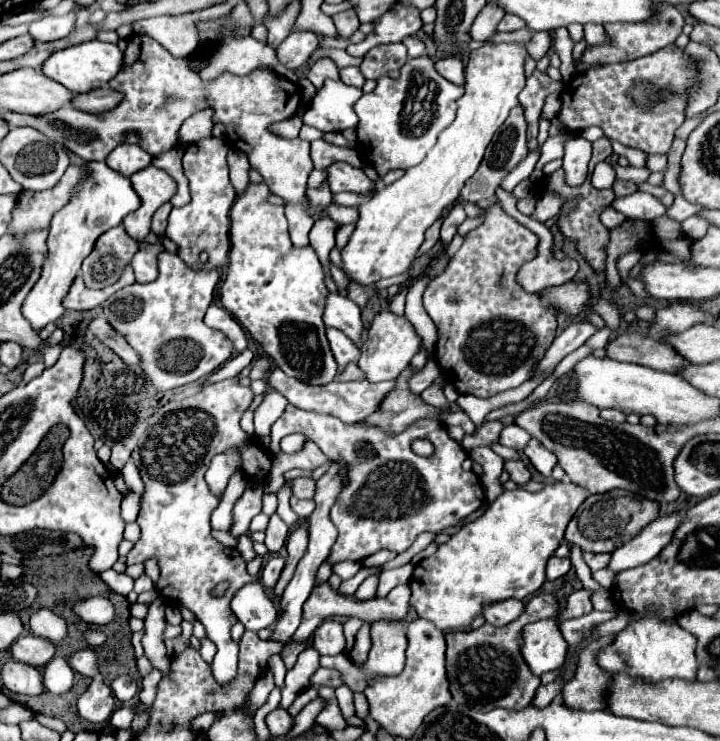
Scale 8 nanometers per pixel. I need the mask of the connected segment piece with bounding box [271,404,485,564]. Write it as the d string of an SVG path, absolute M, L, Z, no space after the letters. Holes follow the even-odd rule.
M289 404L283 416L271 428L271 450L281 452L279 440L293 432L301 432L313 440L331 462L337 460L347 466L347 482L339 494L339 500L331 508L331 520L339 530L337 542L327 558L331 564L343 560L359 562L381 548L405 552L421 532L439 534L445 528L461 522L485 502L479 476L461 468L467 452L459 442L447 436L447 428L439 420L417 420L411 424L411 428L407 428L407 432L387 436L385 432L379 432L379 428L343 424L327 414L305 412ZM413 438L431 440L435 454L429 458L413 454ZM371 474L373 482L369 482Z

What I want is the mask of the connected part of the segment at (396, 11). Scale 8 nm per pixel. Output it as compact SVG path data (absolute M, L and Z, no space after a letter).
M395 4L389 8L379 22L375 24L375 30L367 34L367 38L359 44L351 44L347 52L351 56L365 56L373 46L389 44L389 42L401 42L405 36L413 36L423 26L419 10L411 4Z

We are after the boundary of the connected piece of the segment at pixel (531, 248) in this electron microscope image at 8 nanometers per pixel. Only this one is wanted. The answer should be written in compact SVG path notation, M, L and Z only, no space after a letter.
M495 200L487 208L483 224L465 236L463 246L457 250L447 270L427 286L423 294L423 308L437 324L439 332L439 340L435 344L435 360L443 370L443 378L453 384L459 394L489 398L523 384L551 346L557 328L555 312L547 312L539 304L539 294L525 292L515 282L519 266L537 256L537 244L539 238L515 218L511 218L501 208L501 202Z

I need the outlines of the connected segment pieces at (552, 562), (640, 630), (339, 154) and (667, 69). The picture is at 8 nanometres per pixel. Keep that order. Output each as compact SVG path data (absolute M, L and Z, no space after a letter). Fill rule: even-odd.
M551 556L549 562L547 562L547 580L555 580L555 578L561 578L569 572L571 568L571 562L569 558L557 558L557 556Z
M649 608L639 622L621 630L615 638L615 648L627 664L627 674L651 684L667 678L681 678L687 682L697 680L699 664L695 658L695 636L691 636L687 630L681 630L679 624L663 624L663 620L653 612L655 608Z
M325 140L311 142L311 158L313 158L313 164L317 170L325 170L327 164L333 164L337 161L344 161L349 164L353 157L355 158L353 149L333 146Z
M667 46L655 54L637 58L633 62L607 64L597 70L577 74L561 92L561 112L559 118L569 130L585 130L589 126L599 126L607 138L619 140L627 148L643 150L647 154L667 154L675 130L685 122L687 106L687 86L695 80L693 62L683 56L683 50ZM633 80L649 80L647 96L653 104L651 112L645 112L629 98Z

